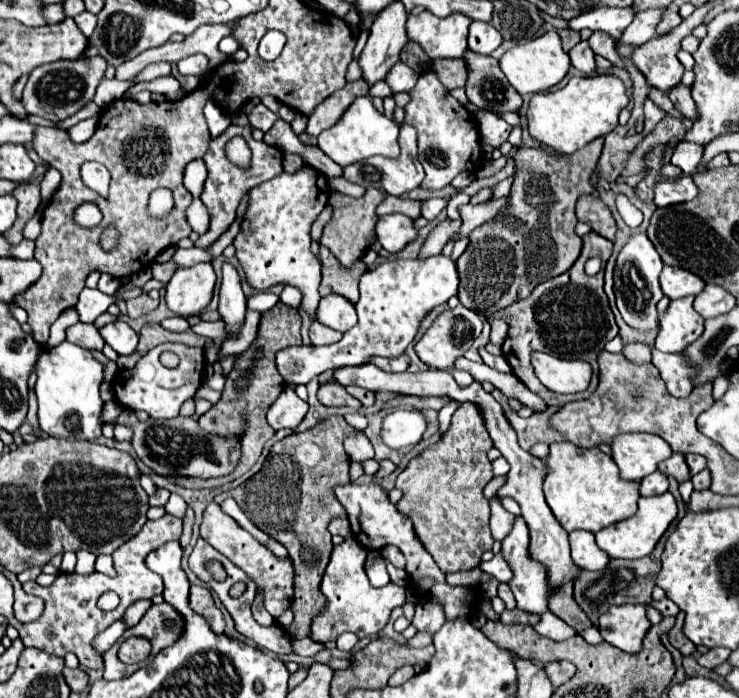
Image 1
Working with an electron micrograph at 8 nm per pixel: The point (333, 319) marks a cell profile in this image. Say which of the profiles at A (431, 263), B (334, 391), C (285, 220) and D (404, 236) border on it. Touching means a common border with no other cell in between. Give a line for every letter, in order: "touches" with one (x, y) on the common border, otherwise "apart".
A: touches (356, 319)
B: apart
C: touches (323, 323)
D: apart

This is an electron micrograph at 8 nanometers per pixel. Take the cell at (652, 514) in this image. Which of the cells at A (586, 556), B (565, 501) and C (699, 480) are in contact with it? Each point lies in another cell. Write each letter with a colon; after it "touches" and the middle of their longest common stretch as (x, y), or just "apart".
A: touches (601, 548)
B: touches (622, 519)
C: apart

